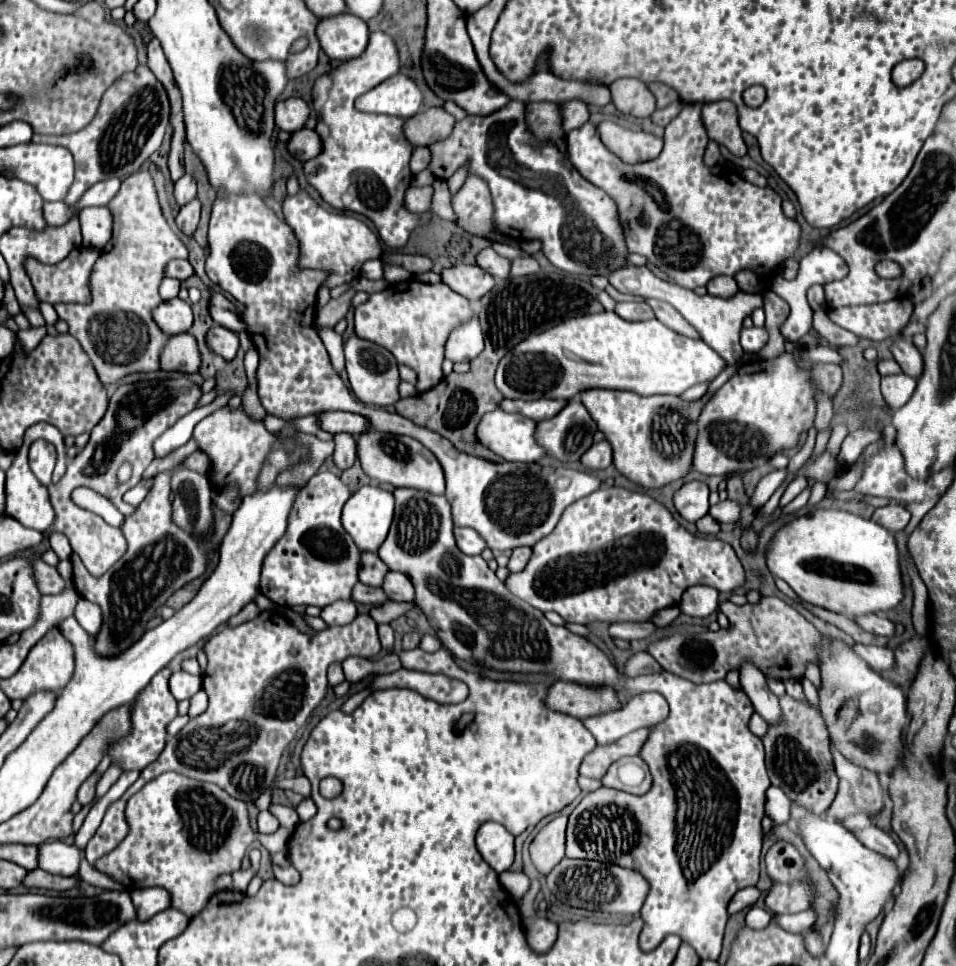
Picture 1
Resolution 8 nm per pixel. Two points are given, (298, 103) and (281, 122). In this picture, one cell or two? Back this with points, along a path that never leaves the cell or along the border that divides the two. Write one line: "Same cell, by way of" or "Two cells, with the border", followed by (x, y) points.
Same cell, by way of (292, 126)

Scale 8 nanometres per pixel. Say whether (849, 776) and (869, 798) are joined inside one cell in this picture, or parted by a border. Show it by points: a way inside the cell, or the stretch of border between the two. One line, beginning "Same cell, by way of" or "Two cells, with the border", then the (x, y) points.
Same cell, by way of (860, 787)

